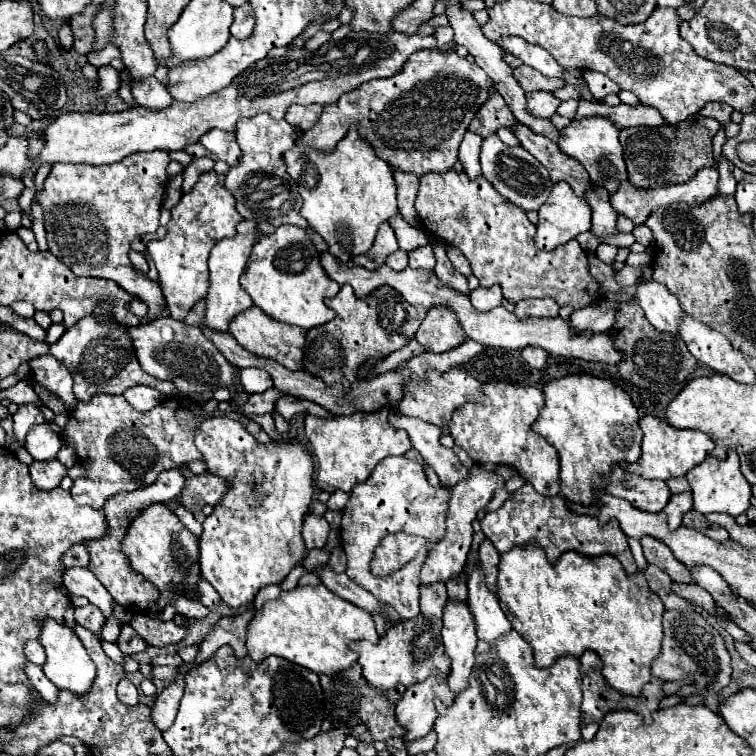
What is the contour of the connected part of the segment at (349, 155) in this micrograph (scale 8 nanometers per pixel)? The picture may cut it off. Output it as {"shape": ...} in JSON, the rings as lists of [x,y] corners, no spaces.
{"shape":[[[352,126],[336,150],[320,152],[306,144],[294,144],[294,148],[282,154],[290,178],[298,184],[304,198],[300,214],[308,220],[330,246],[330,252],[342,262],[352,260],[356,254],[370,250],[376,230],[382,222],[388,222],[396,212],[396,184],[388,162],[376,156],[372,146]]]}

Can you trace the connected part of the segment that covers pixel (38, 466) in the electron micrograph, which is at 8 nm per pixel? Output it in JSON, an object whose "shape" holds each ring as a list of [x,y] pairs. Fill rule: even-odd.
{"shape":[[[48,460],[48,462],[32,462],[30,464],[30,476],[34,484],[40,490],[52,490],[60,486],[62,478],[66,476],[66,466],[60,464],[58,460]]]}

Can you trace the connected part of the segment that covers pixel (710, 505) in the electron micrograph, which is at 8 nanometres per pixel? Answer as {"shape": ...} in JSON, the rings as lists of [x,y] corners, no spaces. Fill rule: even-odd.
{"shape":[[[728,450],[726,460],[706,456],[704,462],[700,462],[692,470],[688,470],[686,480],[688,480],[688,484],[692,488],[692,494],[694,494],[694,510],[696,512],[702,512],[702,514],[726,512],[730,516],[738,516],[738,514],[742,514],[742,512],[746,512],[750,508],[752,490],[750,490],[748,480],[740,472],[736,450]]]}

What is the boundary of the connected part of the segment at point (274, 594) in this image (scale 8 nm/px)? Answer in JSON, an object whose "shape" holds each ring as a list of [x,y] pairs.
{"shape":[[[272,584],[272,586],[266,586],[266,588],[262,588],[262,590],[256,594],[256,598],[254,598],[254,606],[256,606],[256,610],[260,612],[264,602],[268,602],[268,600],[276,600],[278,596],[280,596],[280,586]]]}

